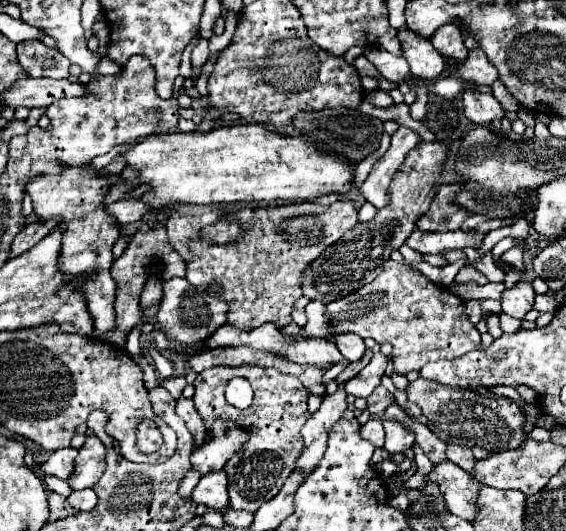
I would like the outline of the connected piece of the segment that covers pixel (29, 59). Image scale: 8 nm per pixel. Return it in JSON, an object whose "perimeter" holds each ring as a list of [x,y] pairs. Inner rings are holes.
{"perimeter":[[[39,40],[21,42],[17,46],[19,62],[29,72],[29,76],[51,76],[51,78],[67,78],[69,66],[67,58],[59,54],[59,50],[47,48]]]}

